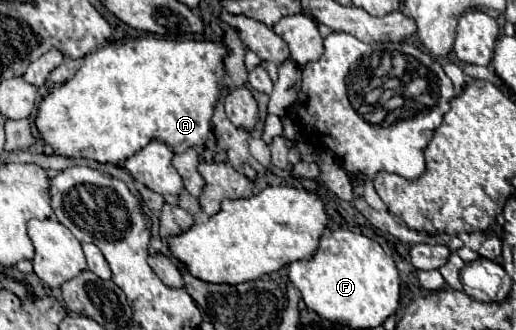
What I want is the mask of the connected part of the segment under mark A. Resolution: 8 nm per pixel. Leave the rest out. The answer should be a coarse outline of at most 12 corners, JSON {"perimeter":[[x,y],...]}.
{"perimeter":[[223,41],[89,53],[37,107],[57,155],[203,145]]}

